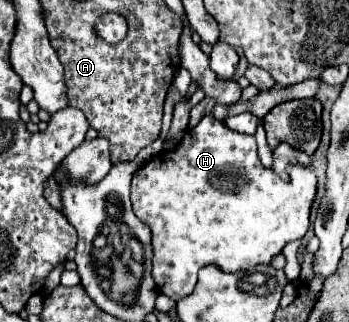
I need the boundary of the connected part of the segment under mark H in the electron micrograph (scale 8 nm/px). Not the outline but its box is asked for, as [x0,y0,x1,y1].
[131,113,317,301]

